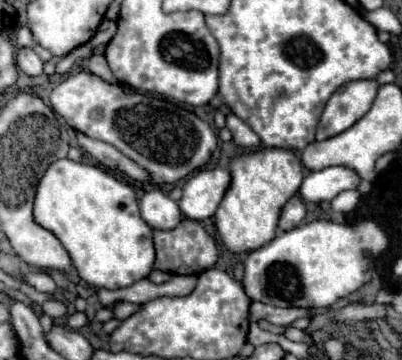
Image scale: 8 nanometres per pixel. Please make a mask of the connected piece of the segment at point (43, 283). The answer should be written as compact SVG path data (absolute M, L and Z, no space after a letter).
M33 273L27 277L27 283L33 285L37 291L43 291L43 293L55 291L55 281L47 273Z

